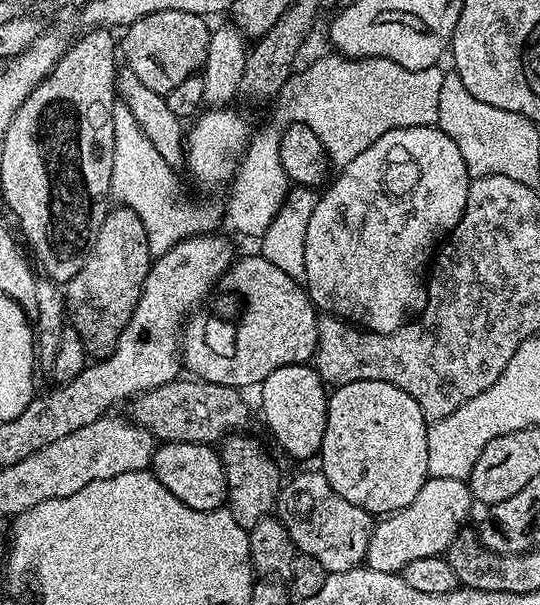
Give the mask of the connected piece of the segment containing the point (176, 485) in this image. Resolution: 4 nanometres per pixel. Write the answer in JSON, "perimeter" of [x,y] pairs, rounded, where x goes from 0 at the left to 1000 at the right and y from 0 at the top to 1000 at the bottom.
{"perimeter":[[[326,727],[296,732],[287,742],[287,752],[280,755],[278,779],[287,782],[298,803],[306,803],[313,817],[320,817],[357,843],[393,846],[396,840],[415,838],[420,825],[420,798],[413,759],[393,736]]]}

